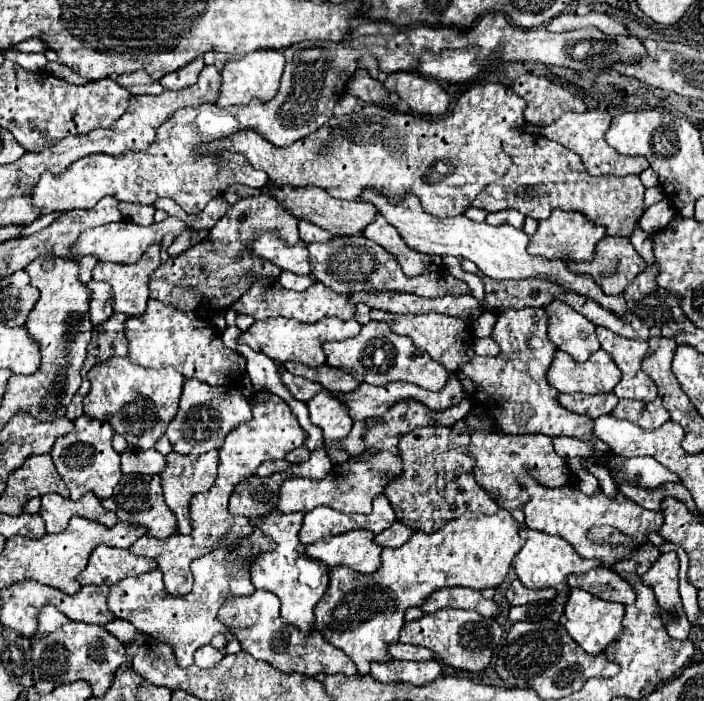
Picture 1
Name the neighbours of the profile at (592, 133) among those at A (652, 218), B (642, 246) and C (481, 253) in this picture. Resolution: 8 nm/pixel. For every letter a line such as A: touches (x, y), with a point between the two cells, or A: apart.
A: apart
B: apart
C: apart

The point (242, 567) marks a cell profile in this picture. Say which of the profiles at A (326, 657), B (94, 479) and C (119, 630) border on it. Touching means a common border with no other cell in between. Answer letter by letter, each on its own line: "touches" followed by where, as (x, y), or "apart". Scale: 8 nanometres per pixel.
A: touches (222, 604)
B: apart
C: touches (128, 621)

